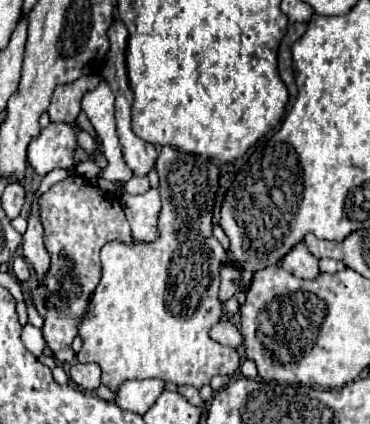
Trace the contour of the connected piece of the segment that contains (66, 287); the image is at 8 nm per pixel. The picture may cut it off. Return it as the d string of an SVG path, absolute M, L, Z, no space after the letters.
M74 174L54 184L40 198L40 220L44 224L44 244L52 258L46 276L28 292L34 308L44 318L44 340L58 364L72 364L72 340L78 336L78 324L86 318L88 302L98 286L102 264L98 260L100 248L110 240L132 244L130 224L120 206L120 198L102 192L90 180Z

